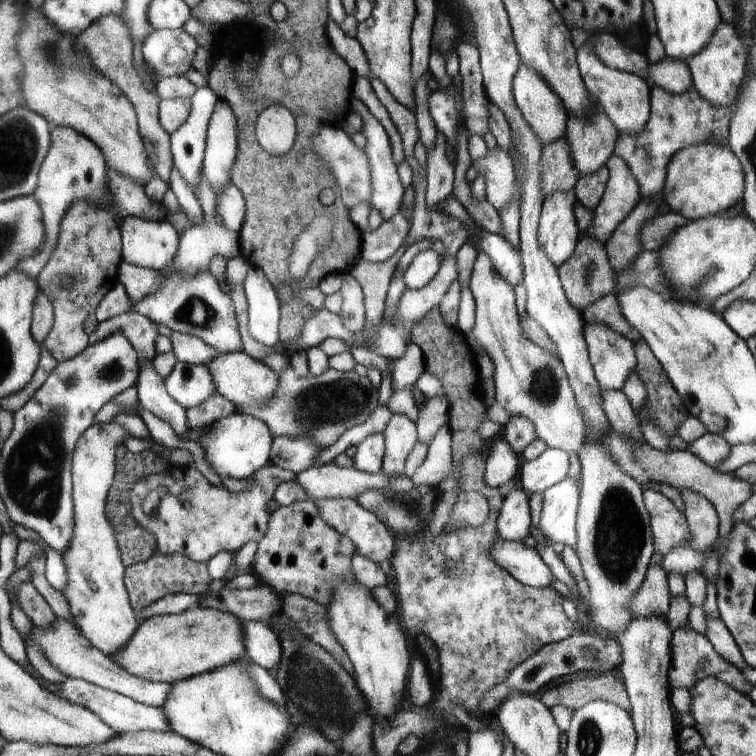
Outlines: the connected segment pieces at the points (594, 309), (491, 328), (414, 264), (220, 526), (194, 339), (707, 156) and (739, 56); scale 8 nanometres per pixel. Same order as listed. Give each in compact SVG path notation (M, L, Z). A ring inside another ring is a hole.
M614 292L584 309L582 316L584 317L584 323L598 322L598 324L604 324L604 326L612 328L616 334L622 334L624 338L628 338L632 343L641 338L639 330L632 328L626 321Z
M481 251L477 254L469 286L476 301L476 322L474 322L471 332L466 333L466 340L470 340L471 347L478 344L480 348L484 348L494 362L496 400L490 407L490 412L486 412L486 416L490 421L500 425L506 424L512 416L526 416L536 426L536 437L544 444L554 449L564 450L569 456L572 454L578 456L584 450L584 446L590 442L588 440L588 436L590 436L588 422L575 402L572 388L570 388L560 360L550 356L550 352L544 352L540 346L536 346L534 342L530 342L524 336L524 330L522 330L517 314L514 286L508 284L506 280L498 278L498 274L492 268L490 258Z
M432 249L420 251L413 257L404 272L406 289L420 290L420 288L427 286L428 282L438 273L440 266L440 254Z
M266 464L254 474L255 483L245 491L232 492L232 490L216 487L198 468L176 467L168 469L168 472L151 474L142 478L130 492L131 510L136 520L158 538L159 552L164 555L186 554L192 560L200 563L208 563L214 556L222 551L233 551L236 553L250 541L260 541L269 530L270 512L268 503L273 498L273 493L282 483L296 480L296 474L282 470L274 464ZM162 490L162 498L157 510L148 516L144 502L150 492Z
M174 331L171 341L174 346L173 352L183 362L208 365L214 358L220 356L220 352L200 336Z
M712 143L690 144L670 158L666 168L665 203L671 211L687 221L710 214L725 214L745 195L745 172L741 162L728 146Z
M722 22L722 28L718 28L718 36L713 36L709 47L694 56L693 59L685 60L690 68L693 86L698 96L718 108L730 108L736 104L735 98L746 75L748 48L734 27L730 23Z

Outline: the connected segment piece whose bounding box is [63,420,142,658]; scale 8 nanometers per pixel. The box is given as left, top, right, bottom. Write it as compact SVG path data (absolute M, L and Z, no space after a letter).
M111 421L90 428L82 436L74 454L73 480L75 483L75 505L77 506L77 528L74 544L63 554L70 580L64 593L70 600L74 618L84 635L107 656L120 656L138 634L142 623L138 620L129 588L126 585L125 560L112 520L106 508L118 475L118 448L130 440L132 432Z

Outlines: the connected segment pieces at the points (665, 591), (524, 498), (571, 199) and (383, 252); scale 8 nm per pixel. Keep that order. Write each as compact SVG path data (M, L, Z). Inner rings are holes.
M654 550L653 560L642 586L630 596L626 610L630 612L631 621L636 618L667 617L671 595L668 587L668 576L662 568L664 555Z
M518 486L505 495L498 512L497 537L510 542L523 542L530 536L531 513L529 494Z
M556 190L545 196L538 222L538 242L556 267L572 256L576 242L582 237L574 216L577 204L573 190Z
M403 205L390 220L384 220L377 230L368 230L362 236L360 256L370 262L382 263L392 258L406 240L412 220L408 220Z

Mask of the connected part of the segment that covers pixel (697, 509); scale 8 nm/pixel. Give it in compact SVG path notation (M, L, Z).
M682 489L686 524L692 534L690 548L704 550L716 542L719 518L714 506L702 494L690 489Z

